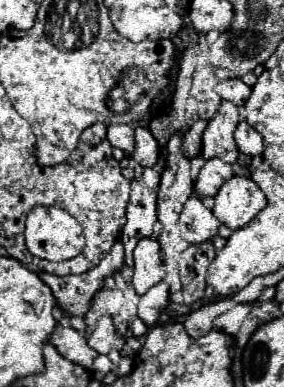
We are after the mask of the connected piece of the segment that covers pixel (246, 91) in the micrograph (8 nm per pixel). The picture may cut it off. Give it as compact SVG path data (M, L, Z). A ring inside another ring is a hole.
M227 79L227 81L221 81L217 87L215 87L215 91L223 97L223 99L227 99L227 101L233 101L235 105L245 105L245 101L249 99L249 95L251 95L251 87L247 87L243 81L239 81L239 79Z

